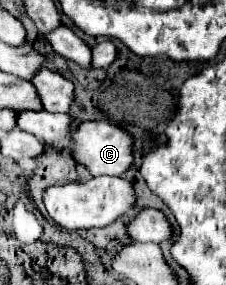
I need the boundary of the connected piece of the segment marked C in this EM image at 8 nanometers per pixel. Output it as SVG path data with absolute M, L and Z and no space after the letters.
M86 121L82 123L74 135L74 145L72 145L72 157L86 165L92 175L114 175L120 177L124 175L132 163L134 163L134 135L130 135L126 129L108 123L108 121Z

